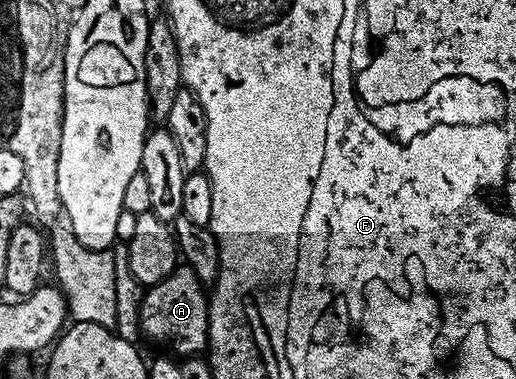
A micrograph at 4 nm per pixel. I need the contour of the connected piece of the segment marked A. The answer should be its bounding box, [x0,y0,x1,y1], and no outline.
[141,263,210,357]

